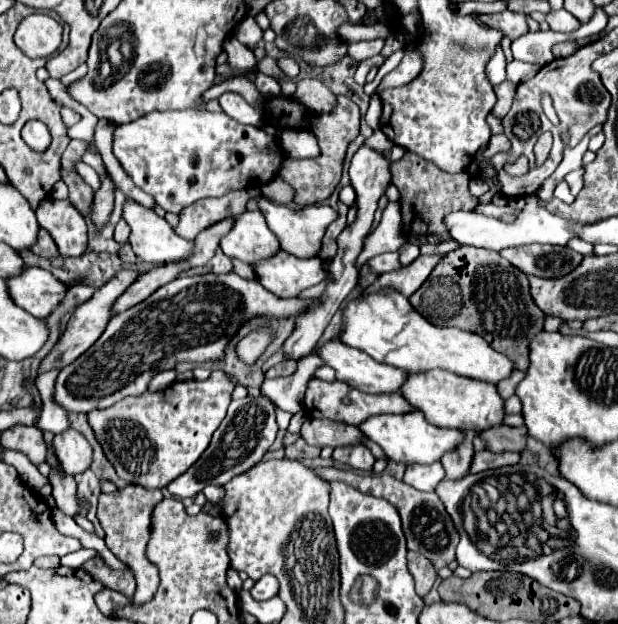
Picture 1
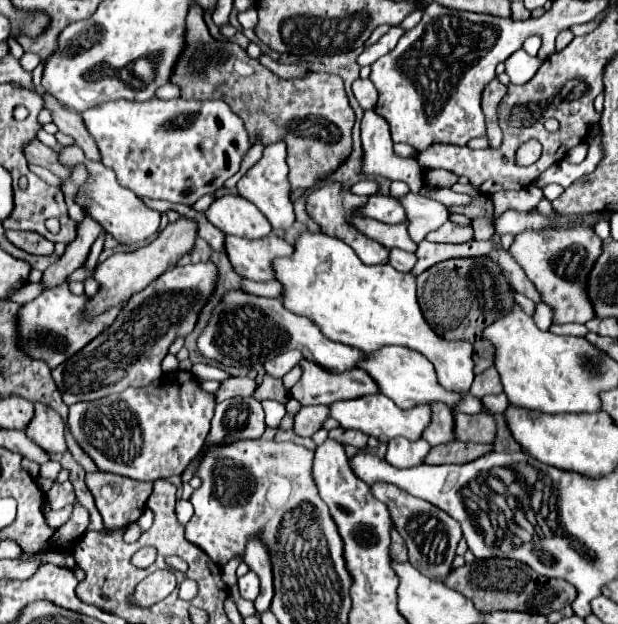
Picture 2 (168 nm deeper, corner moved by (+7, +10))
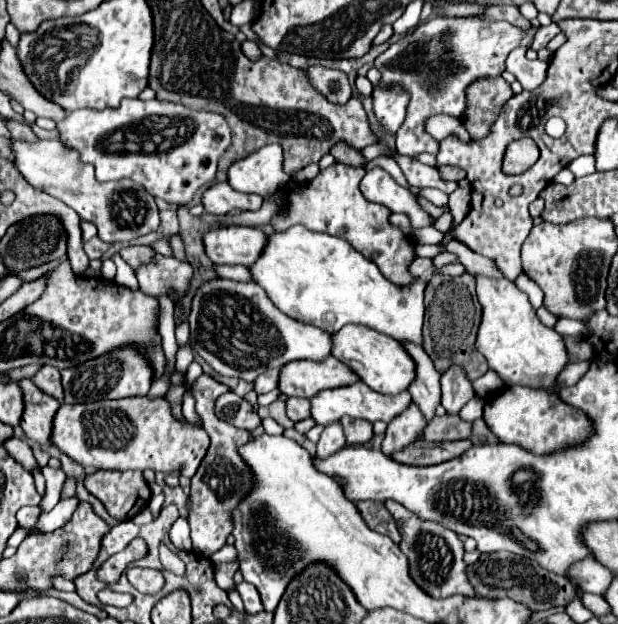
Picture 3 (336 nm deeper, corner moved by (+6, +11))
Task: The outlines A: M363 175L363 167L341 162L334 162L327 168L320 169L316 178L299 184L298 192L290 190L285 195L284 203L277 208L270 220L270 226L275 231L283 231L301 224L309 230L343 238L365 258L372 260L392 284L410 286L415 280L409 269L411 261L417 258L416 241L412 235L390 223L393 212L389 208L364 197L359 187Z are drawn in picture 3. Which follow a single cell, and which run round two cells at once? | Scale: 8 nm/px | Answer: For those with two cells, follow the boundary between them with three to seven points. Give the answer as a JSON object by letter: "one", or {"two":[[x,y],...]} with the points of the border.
{"A":"one"}

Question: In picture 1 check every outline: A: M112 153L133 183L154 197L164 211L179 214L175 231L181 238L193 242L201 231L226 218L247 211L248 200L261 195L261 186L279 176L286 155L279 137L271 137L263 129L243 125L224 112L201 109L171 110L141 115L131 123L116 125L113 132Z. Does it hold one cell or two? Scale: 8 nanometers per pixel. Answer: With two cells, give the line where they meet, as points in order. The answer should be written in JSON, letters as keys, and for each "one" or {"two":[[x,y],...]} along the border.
{"A":{"two":[[259,187],[240,188],[221,196],[201,198],[178,213]]}}

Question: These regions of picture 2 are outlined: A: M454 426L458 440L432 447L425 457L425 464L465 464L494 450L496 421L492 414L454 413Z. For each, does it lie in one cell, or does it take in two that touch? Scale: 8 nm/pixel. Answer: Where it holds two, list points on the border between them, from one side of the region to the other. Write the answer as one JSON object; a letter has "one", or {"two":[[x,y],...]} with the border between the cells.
{"A":{"two":[[458,440],[476,442],[493,444]]}}

